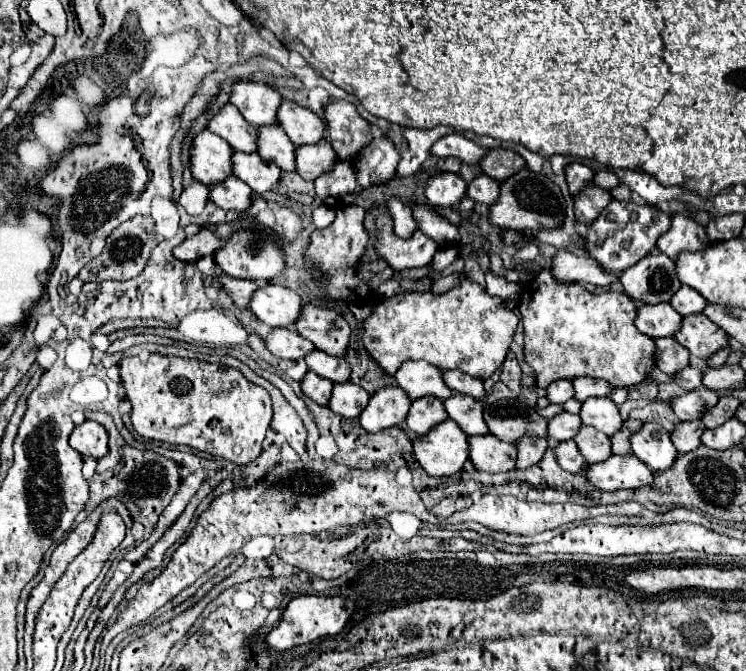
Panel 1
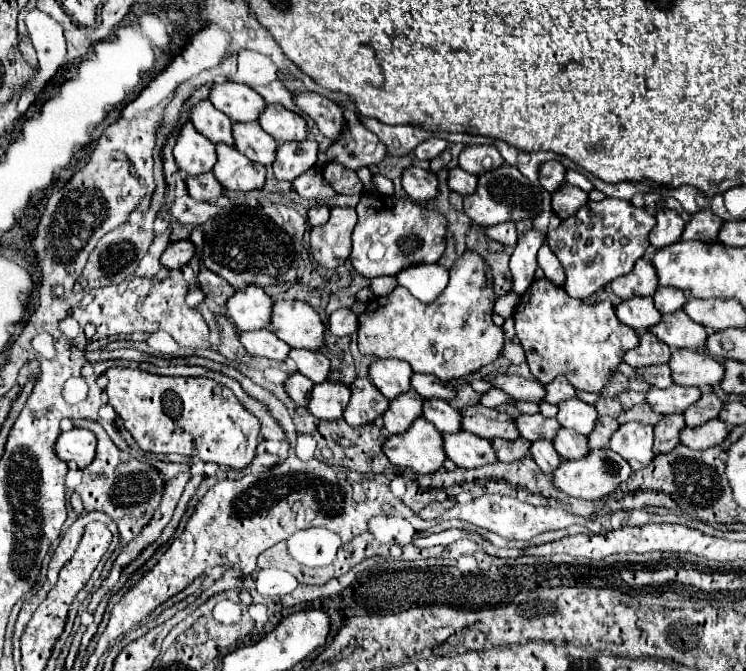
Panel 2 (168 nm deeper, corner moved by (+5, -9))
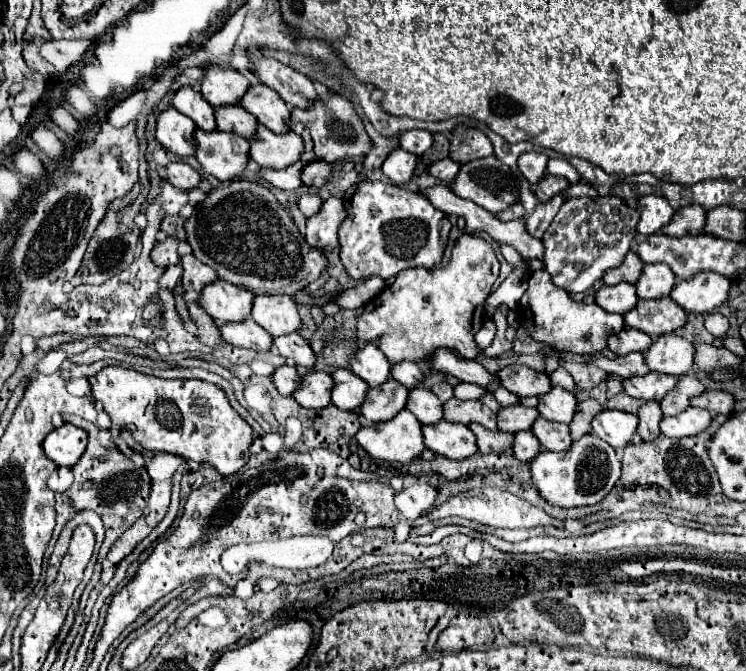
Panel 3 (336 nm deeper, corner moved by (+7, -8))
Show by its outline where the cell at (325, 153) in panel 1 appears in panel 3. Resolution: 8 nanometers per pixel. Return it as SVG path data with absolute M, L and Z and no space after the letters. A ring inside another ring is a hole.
M260 124L256 138L250 142L250 156L264 168L284 170L300 160L304 154L304 140L290 132L290 134L274 134Z

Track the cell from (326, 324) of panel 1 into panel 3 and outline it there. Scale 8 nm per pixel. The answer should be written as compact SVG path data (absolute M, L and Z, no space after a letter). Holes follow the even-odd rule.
M256 296L252 318L274 338L298 332L304 326L298 304L290 296Z

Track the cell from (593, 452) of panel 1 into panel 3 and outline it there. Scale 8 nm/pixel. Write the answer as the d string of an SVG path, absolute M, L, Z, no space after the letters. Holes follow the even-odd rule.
M538 418L532 426L532 432L536 434L536 438L542 444L542 450L550 450L550 452L564 452L568 450L568 446L572 446L572 438L568 434L568 426L566 424L558 424L558 422L550 422L546 418Z

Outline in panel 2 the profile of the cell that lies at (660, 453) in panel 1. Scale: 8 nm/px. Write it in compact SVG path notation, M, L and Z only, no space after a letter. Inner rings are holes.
M630 421L622 423L610 437L608 447L622 455L626 461L638 461L642 465L654 459L652 451L652 425Z

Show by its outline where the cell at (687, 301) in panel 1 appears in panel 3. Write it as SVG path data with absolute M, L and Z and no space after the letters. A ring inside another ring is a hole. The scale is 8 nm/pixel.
M646 264L644 274L636 282L636 292L640 298L666 298L676 284L676 276L666 264Z

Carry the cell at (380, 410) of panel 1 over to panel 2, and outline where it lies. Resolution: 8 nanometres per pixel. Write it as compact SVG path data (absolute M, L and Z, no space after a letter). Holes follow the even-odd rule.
M358 377L350 385L350 401L344 409L344 419L354 427L372 423L374 419L382 417L382 411L386 411L386 403L388 399L366 377Z

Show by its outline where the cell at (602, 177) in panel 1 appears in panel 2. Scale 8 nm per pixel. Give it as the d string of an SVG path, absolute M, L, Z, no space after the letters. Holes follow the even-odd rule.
M566 169L566 183L568 183L568 185L574 185L574 187L580 187L580 189L586 191L586 193L592 191L592 183L590 183L582 173L578 173L578 171L574 171L574 169Z

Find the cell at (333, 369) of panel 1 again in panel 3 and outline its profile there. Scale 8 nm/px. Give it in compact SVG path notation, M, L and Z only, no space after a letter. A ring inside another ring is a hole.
M286 334L282 338L274 338L274 348L294 366L302 366L312 370L316 364L316 354L310 344L300 334Z

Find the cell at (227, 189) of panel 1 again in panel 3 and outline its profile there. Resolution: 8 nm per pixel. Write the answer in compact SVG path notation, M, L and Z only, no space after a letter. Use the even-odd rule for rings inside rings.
M172 162L168 168L168 182L178 188L178 190L192 190L192 188L198 188L202 176L192 168L188 166L186 162Z

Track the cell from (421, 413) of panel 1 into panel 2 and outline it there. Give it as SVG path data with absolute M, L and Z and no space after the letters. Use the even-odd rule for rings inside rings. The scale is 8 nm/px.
M408 389L390 401L388 409L382 415L384 429L392 435L402 433L406 431L406 427L410 427L410 423L416 417L420 417L420 413L422 413L422 397L414 389Z

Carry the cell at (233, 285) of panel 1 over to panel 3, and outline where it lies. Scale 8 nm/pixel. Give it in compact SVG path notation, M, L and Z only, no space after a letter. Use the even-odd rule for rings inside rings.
M192 254L182 258L182 266L184 266L184 276L182 276L184 290L196 290L196 292L200 292L200 290L204 290L204 286L208 286L208 282L216 282L218 280L216 270L204 266Z

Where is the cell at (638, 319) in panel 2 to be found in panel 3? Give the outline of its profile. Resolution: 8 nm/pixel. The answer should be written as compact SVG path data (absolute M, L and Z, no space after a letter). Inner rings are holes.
M626 282L616 286L602 286L596 292L596 304L602 306L606 312L626 314L628 310L632 310L632 306L636 306L636 302L638 302L636 286Z

